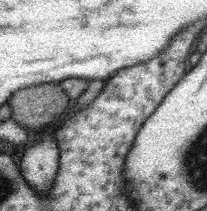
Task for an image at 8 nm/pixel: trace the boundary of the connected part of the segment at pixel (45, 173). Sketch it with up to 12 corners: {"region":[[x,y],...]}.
{"region":[[55,136],[24,151],[18,166],[33,191],[48,193],[59,169]]}

